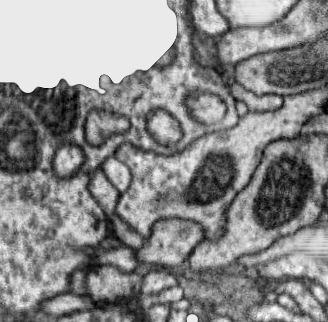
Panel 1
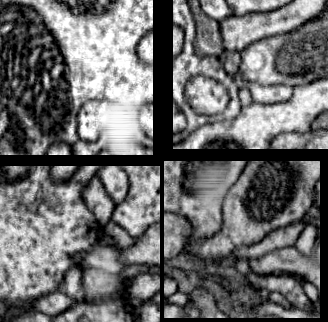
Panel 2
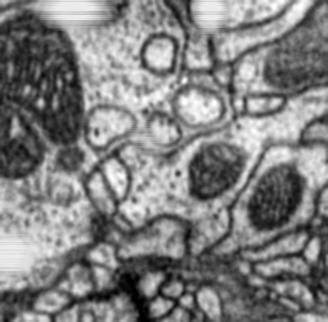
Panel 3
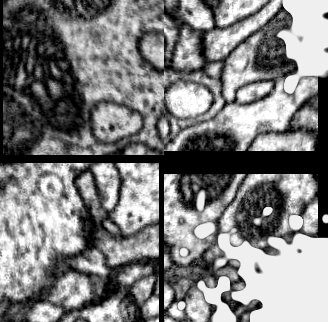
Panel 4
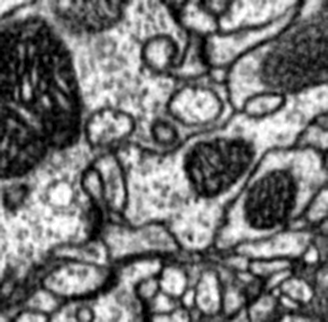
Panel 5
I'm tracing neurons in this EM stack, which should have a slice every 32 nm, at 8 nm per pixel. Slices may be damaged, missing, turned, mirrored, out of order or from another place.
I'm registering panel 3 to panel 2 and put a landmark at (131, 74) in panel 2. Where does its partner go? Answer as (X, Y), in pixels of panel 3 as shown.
(139, 81)

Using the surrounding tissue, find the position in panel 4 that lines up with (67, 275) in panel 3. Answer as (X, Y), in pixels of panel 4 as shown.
(64, 285)

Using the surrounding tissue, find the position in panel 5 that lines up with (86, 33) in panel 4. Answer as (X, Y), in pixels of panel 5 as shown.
(95, 43)

